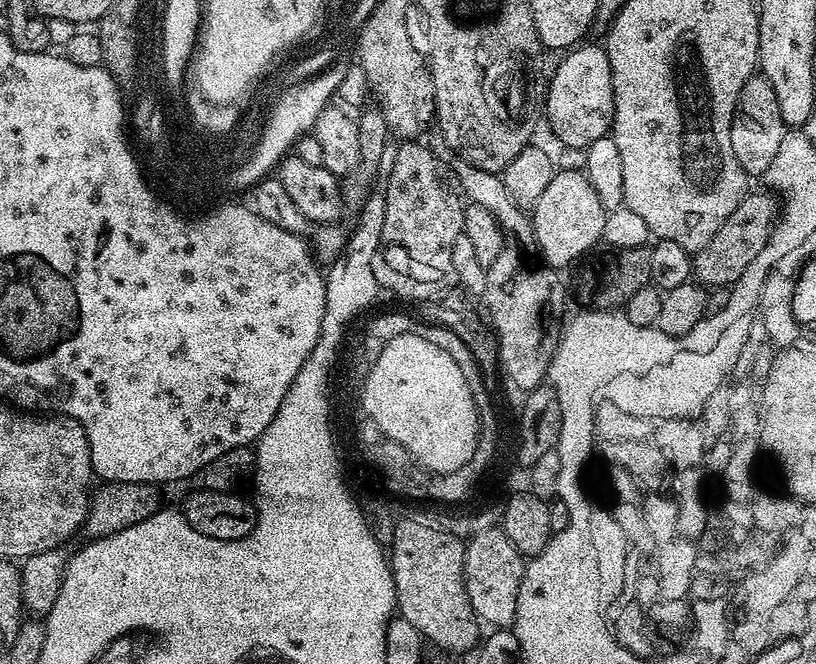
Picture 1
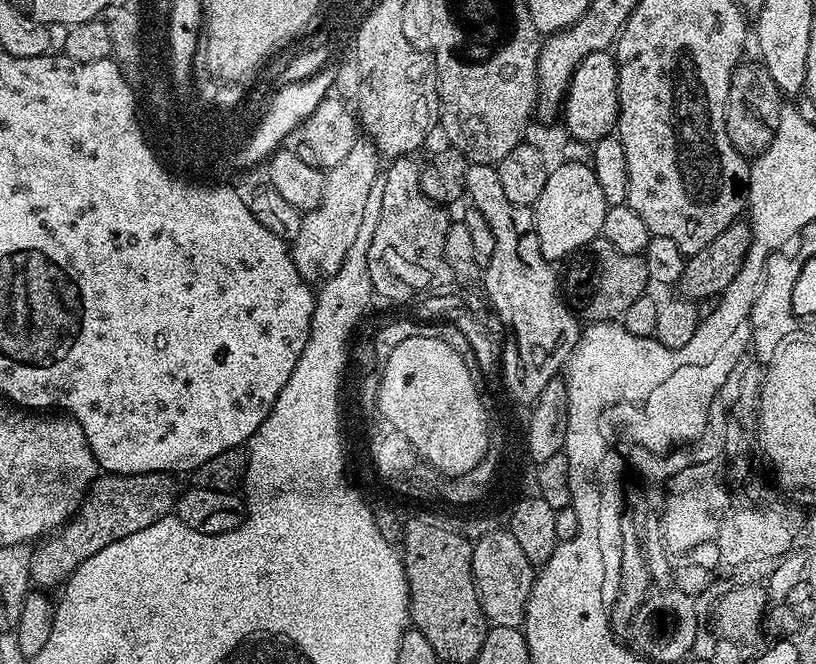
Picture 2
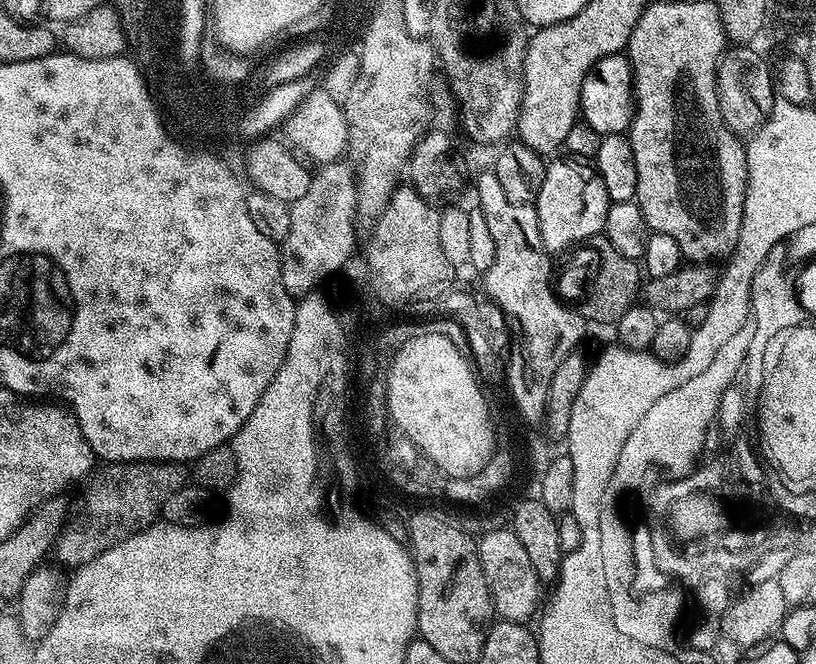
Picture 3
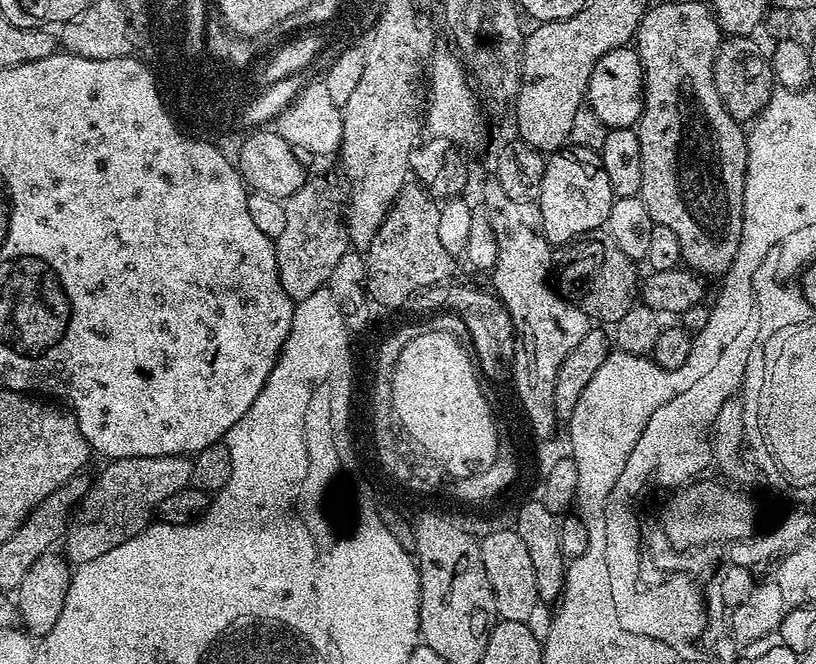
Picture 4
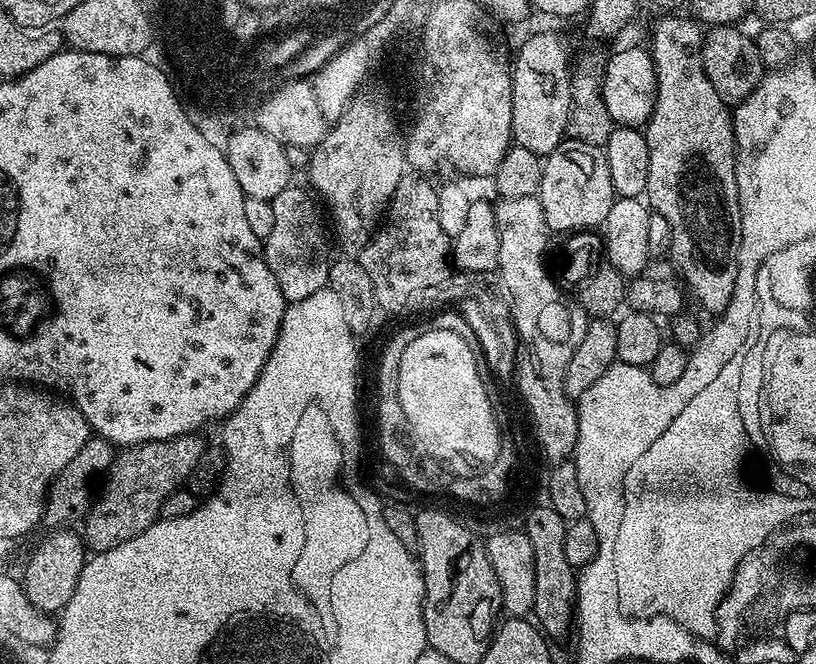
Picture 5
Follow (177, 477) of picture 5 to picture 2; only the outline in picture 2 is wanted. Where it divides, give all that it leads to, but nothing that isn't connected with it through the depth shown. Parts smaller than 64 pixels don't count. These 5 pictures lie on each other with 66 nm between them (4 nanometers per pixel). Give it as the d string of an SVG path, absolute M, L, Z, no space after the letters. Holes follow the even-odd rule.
M151 472L150 474L100 474L96 481L88 489L88 495L84 498L84 503L76 511L75 516L71 517L63 525L62 530L49 535L39 546L32 548L32 557L30 558L30 574L32 575L32 584L40 590L52 590L55 586L63 585L64 581L71 576L75 568L86 558L94 558L102 546L110 546L110 542L118 542L122 538L130 538L130 534L138 534L138 530L146 530L154 522L158 522L163 516L169 515L176 507L176 497L178 487L176 488L177 477L166 472Z

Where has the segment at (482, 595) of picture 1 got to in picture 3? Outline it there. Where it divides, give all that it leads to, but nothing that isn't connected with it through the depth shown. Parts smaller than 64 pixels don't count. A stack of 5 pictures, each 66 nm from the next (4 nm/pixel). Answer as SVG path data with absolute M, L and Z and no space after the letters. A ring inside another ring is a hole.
M489 527L479 537L480 561L482 562L482 574L488 583L488 589L492 595L492 606L495 615L500 620L509 620L515 624L523 624L531 621L537 615L542 604L540 588L542 582L526 554L522 542L514 535L511 527Z

